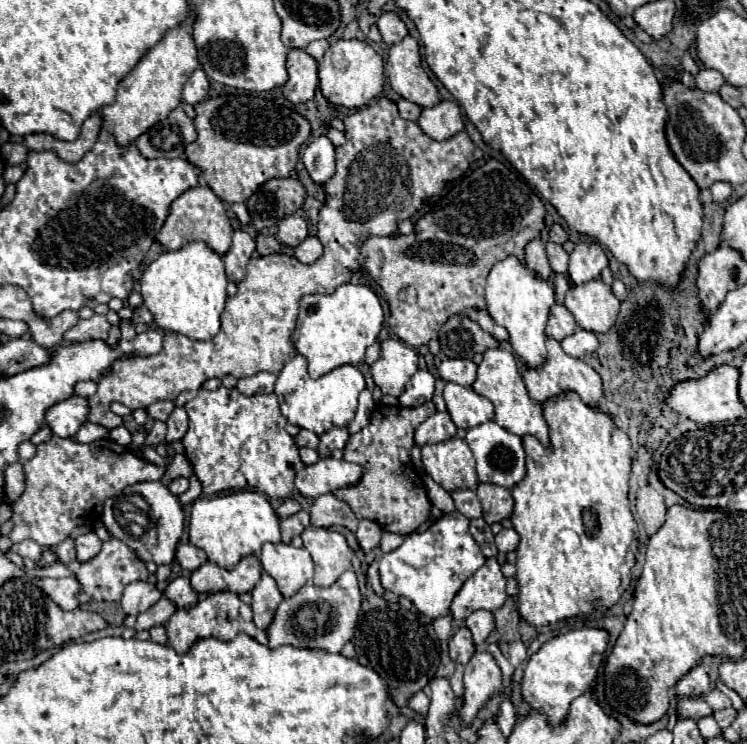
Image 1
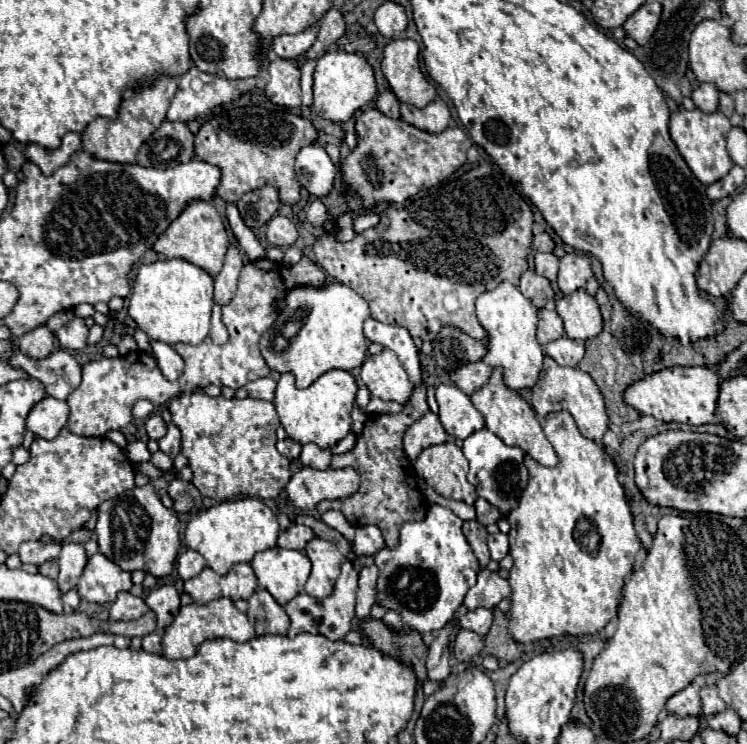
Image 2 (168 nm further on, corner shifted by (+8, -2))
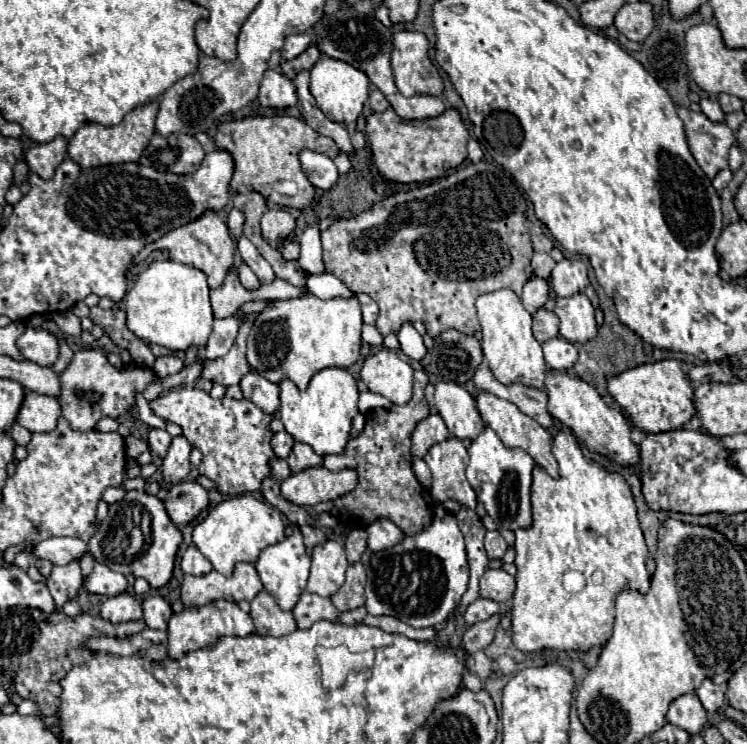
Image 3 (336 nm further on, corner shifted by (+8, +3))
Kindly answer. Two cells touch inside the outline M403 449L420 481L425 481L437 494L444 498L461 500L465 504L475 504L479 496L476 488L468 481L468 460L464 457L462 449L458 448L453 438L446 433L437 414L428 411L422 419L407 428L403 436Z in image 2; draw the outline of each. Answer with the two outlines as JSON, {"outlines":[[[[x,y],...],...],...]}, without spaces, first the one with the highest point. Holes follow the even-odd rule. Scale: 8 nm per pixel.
{"outlines":[[[[428,411],[422,419],[407,428],[403,436],[403,449],[406,457],[412,462],[424,448],[442,444],[450,439],[452,437],[446,433],[438,415]]],[[[453,438],[424,448],[412,461],[412,467],[420,481],[425,481],[444,498],[461,500],[469,505],[474,505],[479,498],[476,488],[468,481],[468,460]]]]}

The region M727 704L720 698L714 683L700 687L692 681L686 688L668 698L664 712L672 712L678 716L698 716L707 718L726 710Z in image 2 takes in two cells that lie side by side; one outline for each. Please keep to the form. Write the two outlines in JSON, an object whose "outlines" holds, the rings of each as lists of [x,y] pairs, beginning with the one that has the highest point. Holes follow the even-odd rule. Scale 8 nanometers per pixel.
{"outlines":[[[[692,681],[686,688],[668,698],[664,712],[672,712],[682,717],[689,715],[702,717],[700,690],[698,683]]],[[[708,683],[701,687],[699,696],[701,700],[701,715],[704,719],[727,708],[726,702],[720,698],[718,688],[715,687],[714,683]]]]}

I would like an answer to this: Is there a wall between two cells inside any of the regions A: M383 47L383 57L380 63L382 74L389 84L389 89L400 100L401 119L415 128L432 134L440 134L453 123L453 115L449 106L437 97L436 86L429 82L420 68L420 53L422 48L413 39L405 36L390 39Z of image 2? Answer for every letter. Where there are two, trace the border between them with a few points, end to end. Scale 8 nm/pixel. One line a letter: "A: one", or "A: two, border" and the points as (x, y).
A: two, border (436, 97), (423, 107), (417, 107), (404, 102), (401, 103)

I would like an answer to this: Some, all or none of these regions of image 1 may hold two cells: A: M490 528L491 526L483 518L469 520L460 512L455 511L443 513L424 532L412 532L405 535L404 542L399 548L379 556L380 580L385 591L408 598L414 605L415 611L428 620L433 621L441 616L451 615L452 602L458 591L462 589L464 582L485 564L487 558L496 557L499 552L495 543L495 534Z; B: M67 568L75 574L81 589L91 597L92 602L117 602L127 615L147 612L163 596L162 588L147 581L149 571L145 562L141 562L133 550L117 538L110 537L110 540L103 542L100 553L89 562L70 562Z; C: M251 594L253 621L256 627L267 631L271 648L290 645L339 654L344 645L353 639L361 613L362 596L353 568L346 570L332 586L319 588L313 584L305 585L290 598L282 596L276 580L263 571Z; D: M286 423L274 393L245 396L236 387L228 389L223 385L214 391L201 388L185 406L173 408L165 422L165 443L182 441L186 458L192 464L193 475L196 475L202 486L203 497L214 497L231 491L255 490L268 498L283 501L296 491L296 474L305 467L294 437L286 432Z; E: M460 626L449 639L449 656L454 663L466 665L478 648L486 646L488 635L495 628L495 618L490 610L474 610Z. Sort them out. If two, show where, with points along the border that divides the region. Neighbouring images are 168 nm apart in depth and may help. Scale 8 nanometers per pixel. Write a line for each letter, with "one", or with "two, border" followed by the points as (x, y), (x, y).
A: two, border (470, 520), (468, 531), (486, 559)
B: two, border (146, 581), (132, 581), (123, 590), (119, 602)
C: two, border (284, 596), (277, 606), (267, 630)
D: two, border (183, 406), (187, 415), (188, 427), (181, 440)
E: two, border (462, 625), (469, 629), (472, 640), (478, 647)

